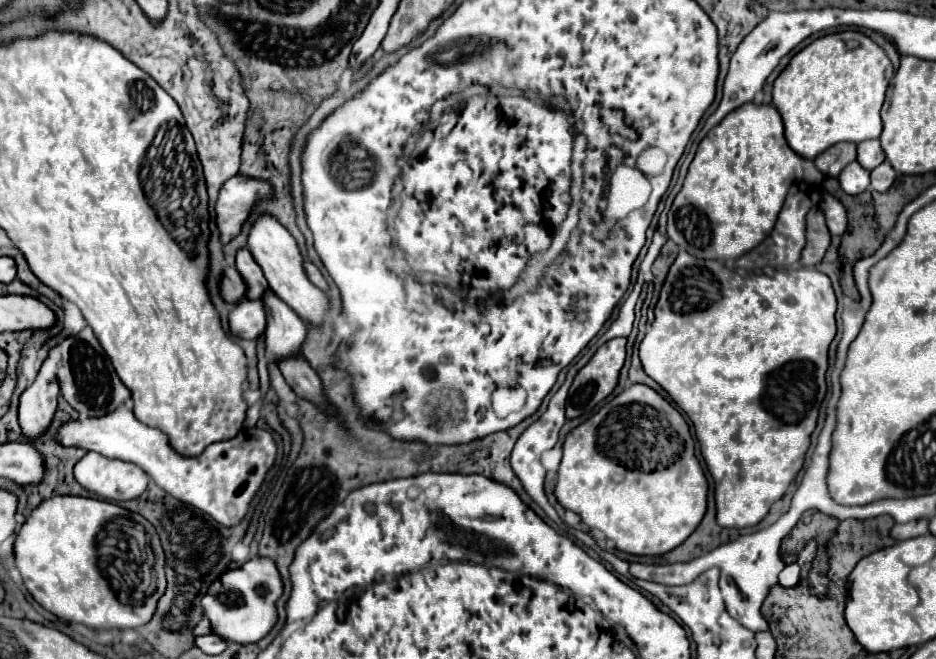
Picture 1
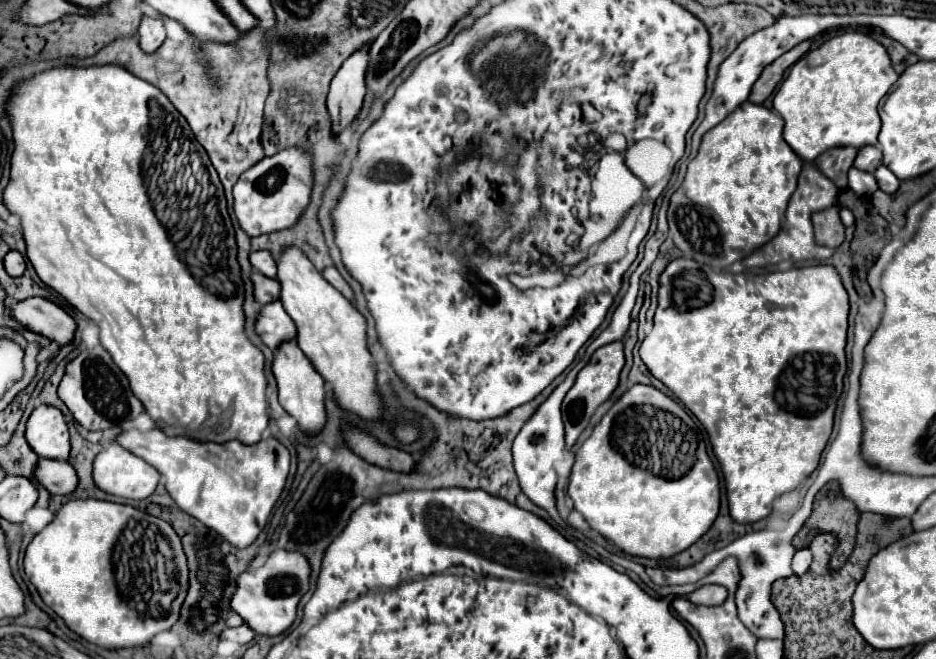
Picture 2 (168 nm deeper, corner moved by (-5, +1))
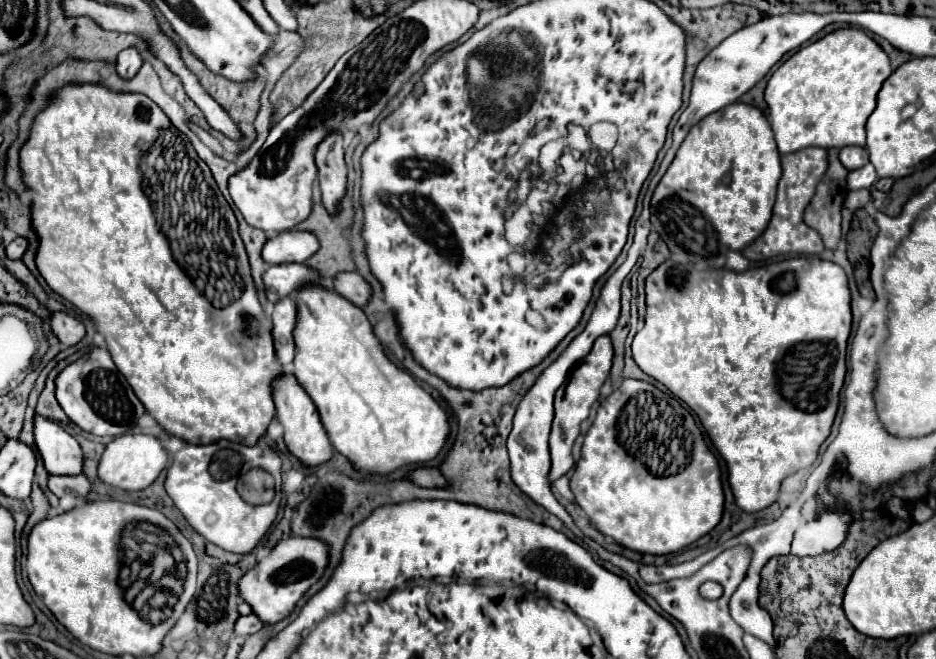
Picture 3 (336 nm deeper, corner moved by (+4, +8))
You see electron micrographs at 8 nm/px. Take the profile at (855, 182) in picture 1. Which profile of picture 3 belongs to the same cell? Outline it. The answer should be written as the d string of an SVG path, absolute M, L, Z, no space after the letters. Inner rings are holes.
M866 164L858 170L848 172L848 190L862 190L870 188L876 182L876 170L872 164Z

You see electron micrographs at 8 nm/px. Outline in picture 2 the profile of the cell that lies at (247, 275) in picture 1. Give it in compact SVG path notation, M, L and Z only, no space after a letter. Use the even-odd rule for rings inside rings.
M255 251L255 253L251 253L249 259L251 259L251 265L257 271L261 271L263 275L267 275L267 277L275 277L277 275L277 263L275 263L273 253L269 253L269 251Z

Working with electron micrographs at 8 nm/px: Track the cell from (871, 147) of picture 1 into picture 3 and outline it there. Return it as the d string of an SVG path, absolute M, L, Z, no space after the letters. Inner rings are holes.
M846 146L840 150L840 162L846 170L862 168L868 164L868 150L862 146Z

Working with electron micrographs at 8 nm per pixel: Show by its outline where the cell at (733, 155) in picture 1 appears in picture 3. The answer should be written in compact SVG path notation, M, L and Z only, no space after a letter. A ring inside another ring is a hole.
M730 104L702 118L698 126L692 126L686 142L682 142L674 162L654 190L650 202L652 226L668 244L674 262L692 264L698 270L722 268L730 250L746 248L766 230L772 218L772 206L776 200L776 186L780 176L780 152L764 112L752 104Z

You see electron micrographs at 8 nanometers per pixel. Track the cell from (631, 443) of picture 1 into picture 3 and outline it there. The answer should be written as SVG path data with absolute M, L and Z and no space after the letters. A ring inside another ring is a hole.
M624 380L608 398L604 398L598 406L596 418L592 422L592 426L588 428L588 432L584 434L584 444L582 444L582 452L580 458L576 460L574 472L570 476L570 490L576 498L576 504L586 512L586 516L590 518L590 522L604 534L604 536L612 536L618 544L636 550L636 552L644 552L644 554L672 554L678 552L682 548L686 548L688 544L696 542L700 536L708 534L722 516L724 510L724 494L722 494L722 482L720 482L720 466L716 456L710 452L710 448L706 448L704 436L696 426L696 420L692 416L692 412L672 394L658 390L654 384L642 382L642 380Z

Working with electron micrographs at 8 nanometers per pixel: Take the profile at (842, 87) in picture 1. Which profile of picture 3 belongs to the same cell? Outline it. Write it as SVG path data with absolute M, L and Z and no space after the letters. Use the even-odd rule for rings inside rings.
M846 27L826 34L824 38L804 46L796 54L792 54L768 80L766 86L766 104L770 112L772 132L778 142L780 154L798 152L808 146L820 148L844 148L850 144L866 144L866 120L876 108L876 94L882 82L890 76L892 68L886 52L862 30Z

